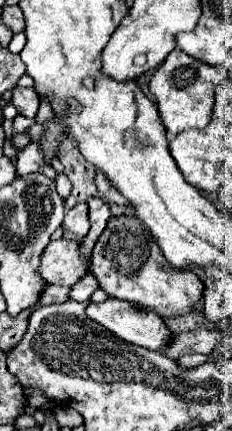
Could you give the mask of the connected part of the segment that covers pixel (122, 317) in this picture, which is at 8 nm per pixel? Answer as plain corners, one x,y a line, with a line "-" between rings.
107,298
99,304
89,302
85,314
97,324
105,326
117,338
147,350
159,350
171,338
165,322
159,316
143,312
141,308
135,308
117,298

